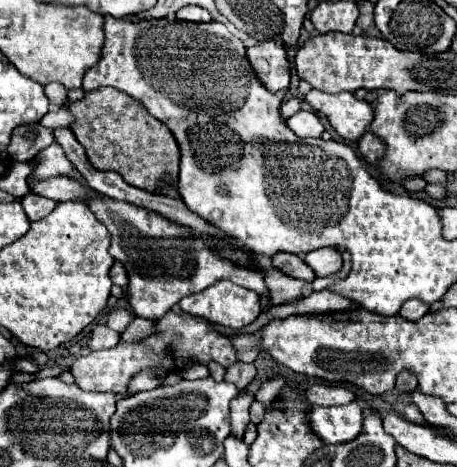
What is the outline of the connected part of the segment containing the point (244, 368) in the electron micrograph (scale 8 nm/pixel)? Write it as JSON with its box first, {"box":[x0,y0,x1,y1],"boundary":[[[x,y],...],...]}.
{"box":[224,362,256,390],"boundary":[[[236,362],[236,364],[232,364],[232,366],[226,368],[226,376],[224,376],[224,380],[226,380],[226,382],[232,382],[234,386],[238,386],[238,390],[244,390],[244,388],[252,382],[254,376],[256,376],[256,368],[254,368],[254,364]]]}

